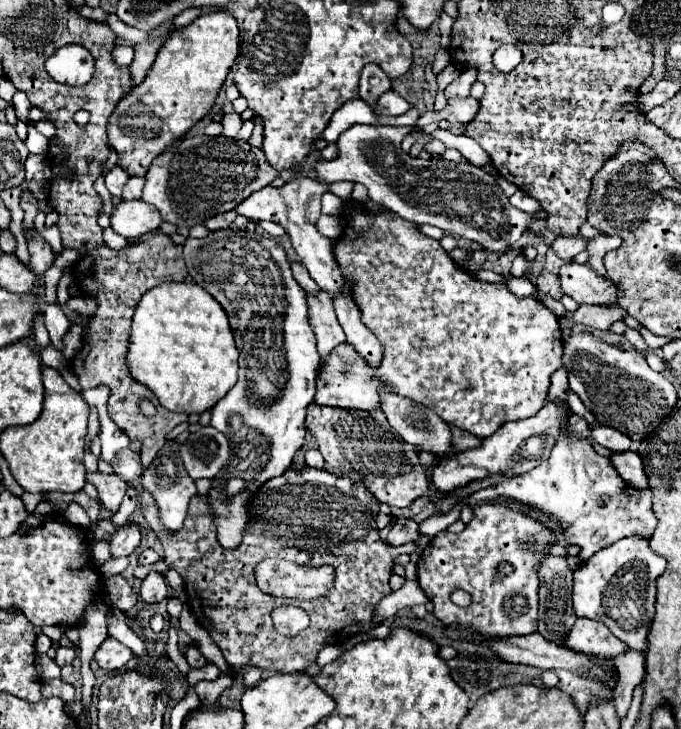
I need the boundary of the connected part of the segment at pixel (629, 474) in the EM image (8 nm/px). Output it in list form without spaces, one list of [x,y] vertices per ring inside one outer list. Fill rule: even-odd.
[[[624,451],[624,453],[612,453],[610,457],[612,467],[618,471],[618,475],[632,487],[644,489],[648,487],[648,477],[642,467],[642,459],[634,451]]]

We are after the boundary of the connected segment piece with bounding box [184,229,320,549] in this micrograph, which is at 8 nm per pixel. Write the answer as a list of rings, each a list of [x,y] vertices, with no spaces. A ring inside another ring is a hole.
[[[220,229],[208,233],[202,239],[188,239],[184,243],[184,261],[194,283],[204,287],[212,297],[216,297],[216,301],[228,313],[236,347],[240,351],[238,383],[228,391],[224,399],[220,399],[220,403],[216,403],[216,407],[212,409],[210,423],[230,439],[232,449],[228,467],[224,467],[222,473],[214,477],[208,499],[216,515],[220,545],[226,549],[234,549],[240,545],[242,531],[250,517],[246,505],[252,493],[264,481],[282,475],[292,465],[296,451],[304,445],[304,417],[306,407],[314,401],[320,355],[316,351],[316,337],[308,321],[304,289],[292,277],[288,257],[280,245],[274,243],[266,249],[264,237],[260,233],[252,233],[246,229]],[[234,481],[242,483],[242,487],[234,487]]]

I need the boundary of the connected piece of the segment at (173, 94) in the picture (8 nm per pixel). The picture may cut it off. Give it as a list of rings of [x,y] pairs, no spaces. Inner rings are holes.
[[[226,11],[200,15],[190,25],[172,33],[160,47],[146,79],[134,87],[108,121],[108,143],[118,153],[118,165],[128,175],[144,177],[150,163],[184,137],[214,109],[220,87],[238,59],[240,31]]]

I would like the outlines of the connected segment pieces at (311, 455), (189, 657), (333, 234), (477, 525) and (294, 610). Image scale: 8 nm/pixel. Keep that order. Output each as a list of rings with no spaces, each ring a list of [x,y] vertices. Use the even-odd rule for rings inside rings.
[[[308,449],[306,451],[306,465],[314,467],[314,469],[324,469],[324,457],[320,455],[318,449]]]
[[[190,645],[188,649],[186,649],[186,653],[184,653],[184,657],[186,657],[186,661],[190,663],[190,667],[194,667],[194,669],[198,669],[198,667],[202,667],[204,663],[206,663],[206,659],[204,659],[204,655],[194,647],[194,645]]]
[[[322,215],[320,219],[318,219],[318,223],[316,223],[316,229],[324,235],[324,237],[328,237],[328,239],[336,239],[336,237],[340,237],[340,233],[342,233],[342,221],[340,221],[340,217],[330,217],[330,215]]]
[[[482,503],[474,507],[474,517],[466,525],[462,533],[450,533],[450,531],[440,531],[428,547],[424,549],[420,561],[418,561],[418,583],[426,597],[434,603],[434,615],[446,623],[448,627],[452,623],[464,623],[464,627],[472,627],[472,635],[482,635],[490,639],[506,639],[512,635],[530,635],[536,631],[538,623],[538,561],[548,553],[548,543],[552,541],[552,533],[542,527],[542,523],[524,517],[522,513],[516,513],[504,505],[496,503]],[[500,561],[508,561],[514,565],[514,573],[498,579],[496,567]],[[454,589],[464,589],[472,595],[472,605],[462,609],[456,607],[450,601],[450,593]]]
[[[283,605],[275,608],[271,613],[274,627],[280,635],[298,635],[300,631],[304,631],[310,624],[310,619],[307,613],[292,605]]]

